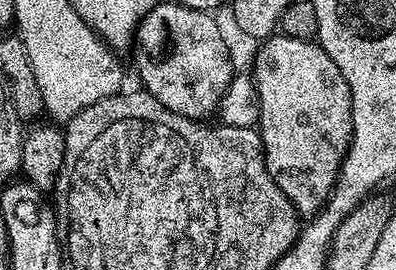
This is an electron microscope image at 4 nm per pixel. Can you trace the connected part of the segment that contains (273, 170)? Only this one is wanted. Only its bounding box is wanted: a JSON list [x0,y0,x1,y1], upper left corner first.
[251,33,353,216]

